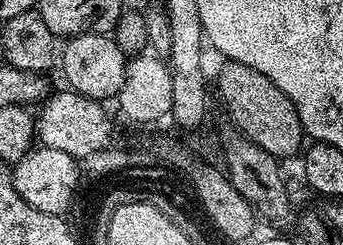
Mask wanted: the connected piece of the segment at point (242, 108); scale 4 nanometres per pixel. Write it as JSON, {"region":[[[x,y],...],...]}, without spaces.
{"region":[[[227,60],[216,80],[216,86],[218,96],[222,99],[231,122],[234,123],[233,127],[252,142],[256,142],[260,150],[268,150],[268,154],[279,158],[294,155],[297,157],[303,151],[304,133],[300,118],[296,114],[296,106],[292,106],[288,94],[284,94],[280,86],[264,78],[260,70],[252,70],[252,66]]]}

